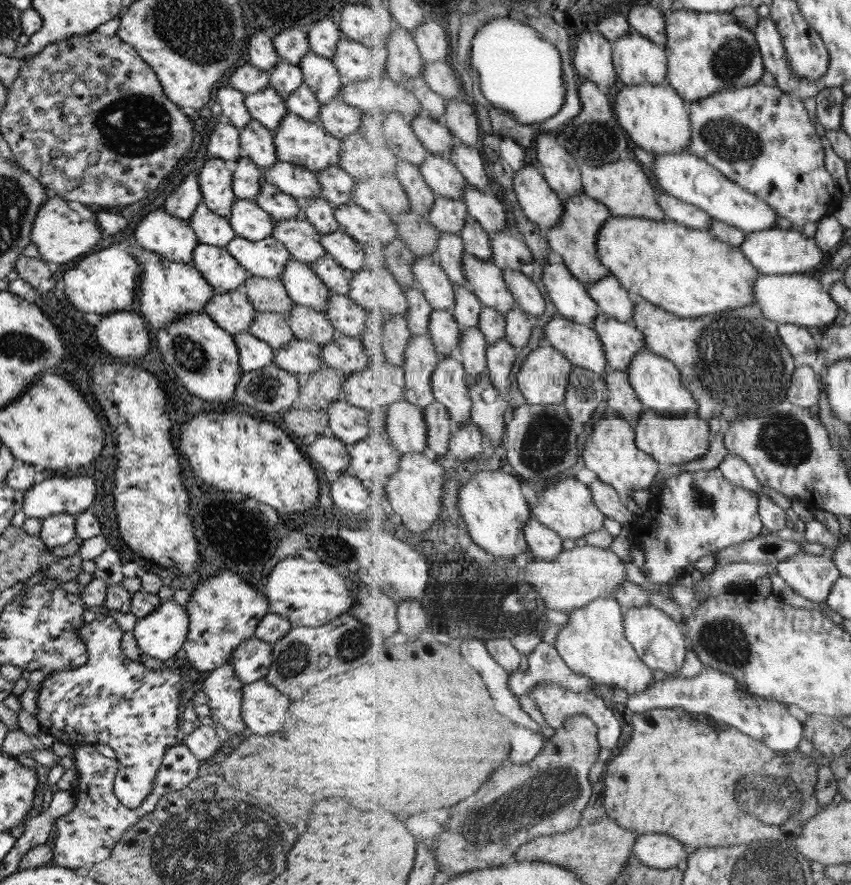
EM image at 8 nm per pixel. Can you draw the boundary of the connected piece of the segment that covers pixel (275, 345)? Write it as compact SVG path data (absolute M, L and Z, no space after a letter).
M258 312L248 326L251 336L265 342L272 350L279 350L295 340L285 316L271 314L271 312Z

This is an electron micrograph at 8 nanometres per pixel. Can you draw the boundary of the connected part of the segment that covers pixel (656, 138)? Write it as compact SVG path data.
M670 83L621 84L615 98L615 115L635 145L657 155L680 153L689 150L692 124L689 102Z

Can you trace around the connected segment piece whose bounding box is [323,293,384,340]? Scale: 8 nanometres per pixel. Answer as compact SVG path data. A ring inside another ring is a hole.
M332 293L329 294L329 298L327 298L327 308L325 308L323 314L325 314L325 319L328 320L328 323L331 324L335 331L342 332L344 336L358 340L361 336L360 334L364 331L364 324L367 322L369 315L374 315L374 317L384 315L383 312L375 314L370 309L363 310L363 308L357 307L355 303L351 302L346 294L339 295Z

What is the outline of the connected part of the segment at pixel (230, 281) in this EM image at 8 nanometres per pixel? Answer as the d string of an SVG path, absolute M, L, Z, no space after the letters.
M197 243L191 251L191 265L216 293L241 290L247 272L225 247Z

